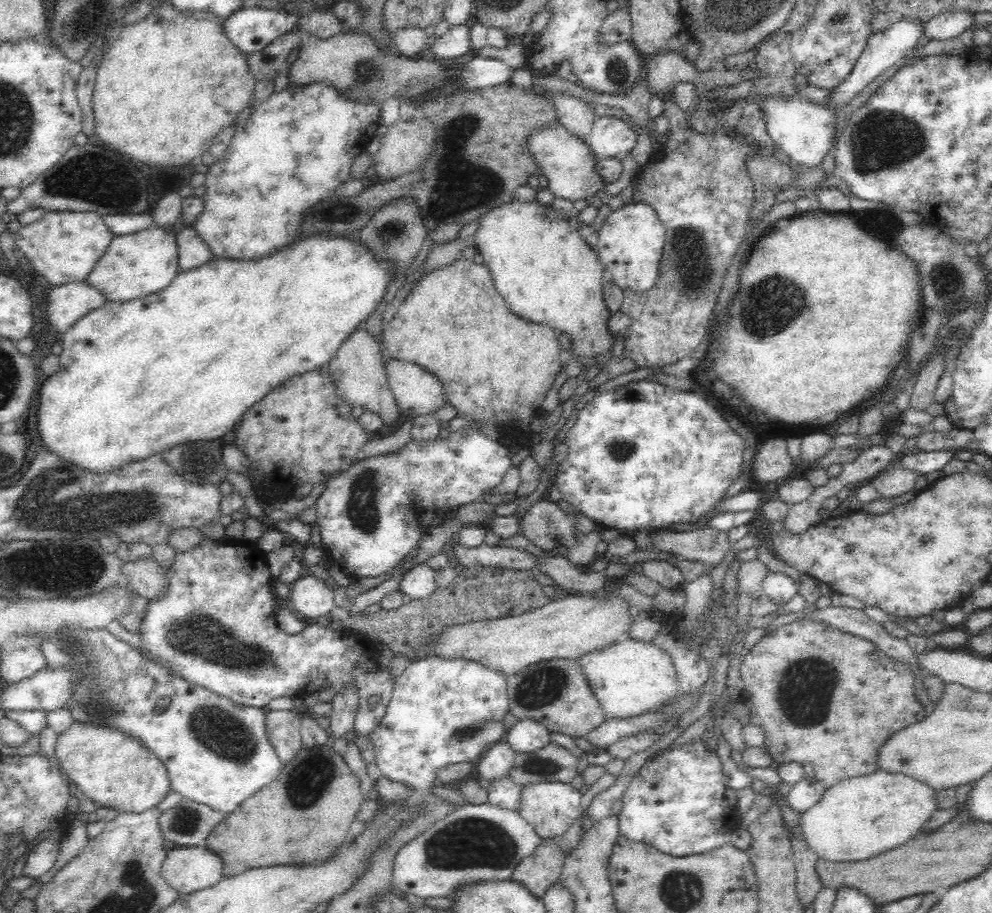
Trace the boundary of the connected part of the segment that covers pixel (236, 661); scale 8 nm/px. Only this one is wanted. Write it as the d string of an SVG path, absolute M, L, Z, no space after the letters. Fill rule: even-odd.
M226 538L224 540L204 539L204 542L202 542L196 550L186 553L176 553L173 565L166 573L167 589L165 593L159 599L147 601L144 620L139 628L139 635L143 640L143 649L149 650L156 658L161 658L167 666L173 668L176 674L179 674L180 677L186 679L188 682L204 687L218 694L218 696L230 699L234 701L234 704L246 705L259 709L267 706L274 698L280 698L280 696L290 696L293 699L304 698L310 694L314 694L314 692L318 692L318 690L325 689L327 686L334 689L336 693L341 693L342 689L356 685L359 703L353 732L355 736L367 736L384 718L395 685L395 678L390 675L389 669L386 667L381 668L379 665L378 657L380 656L380 650L376 647L376 643L374 643L368 635L360 631L352 631L351 629L332 630L331 628L320 626L318 623L312 621L307 621L306 631L303 634L292 635L283 633L277 625L275 613L276 602L270 593L271 579L270 569L268 569L268 565L266 565L266 553L256 547L244 544L240 540L229 541L226 540ZM374 694L380 696L380 702L378 702L377 706L374 706L374 708L370 708L370 706L368 706L368 698L374 696Z

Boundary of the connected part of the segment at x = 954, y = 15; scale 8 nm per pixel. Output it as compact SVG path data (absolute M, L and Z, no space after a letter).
M972 11L940 13L922 24L922 42L931 40L952 40L970 26L975 25Z

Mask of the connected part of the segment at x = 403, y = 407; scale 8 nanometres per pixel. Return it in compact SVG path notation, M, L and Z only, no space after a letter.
M386 359L385 371L399 410L410 414L411 418L434 414L449 405L445 387L428 370L416 364Z

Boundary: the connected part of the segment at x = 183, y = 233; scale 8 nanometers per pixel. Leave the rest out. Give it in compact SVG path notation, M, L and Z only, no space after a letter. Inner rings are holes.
M185 226L175 237L180 272L197 268L213 259L208 245L196 235L192 226Z

